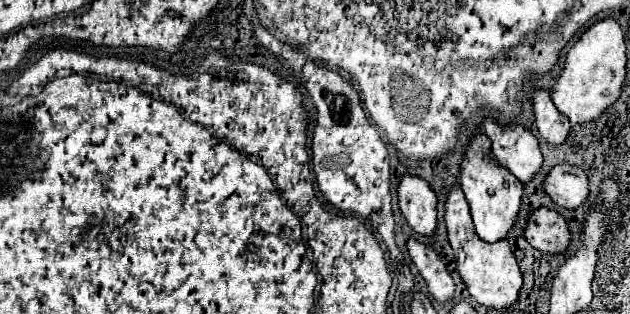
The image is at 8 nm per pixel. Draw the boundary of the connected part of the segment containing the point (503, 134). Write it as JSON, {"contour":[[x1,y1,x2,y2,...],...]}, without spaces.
{"contour":[[485,120,485,134,491,140,491,150,497,162,507,168,519,182,527,184,539,174,543,154,537,138,523,126,503,128,493,120]]}

